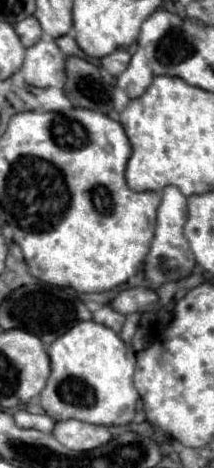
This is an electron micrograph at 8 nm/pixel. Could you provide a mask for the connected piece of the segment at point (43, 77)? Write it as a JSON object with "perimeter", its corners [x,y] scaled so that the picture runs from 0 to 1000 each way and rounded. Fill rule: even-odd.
{"perimeter":[[[192,83],[126,105],[98,160],[126,182],[154,186],[266,186],[304,182],[304,130],[276,96],[248,83]]]}

